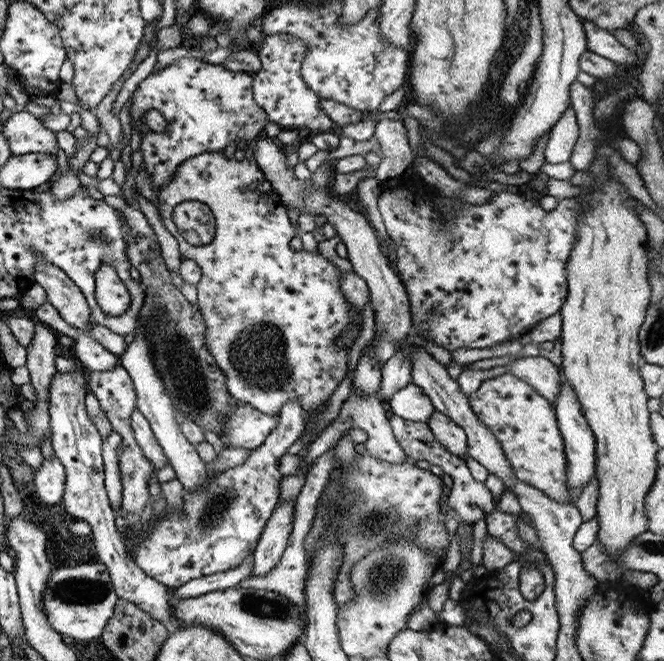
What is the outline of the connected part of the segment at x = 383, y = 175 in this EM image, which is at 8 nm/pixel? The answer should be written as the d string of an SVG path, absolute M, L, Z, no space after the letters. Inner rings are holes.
M381 119L375 126L374 136L383 156L374 160L374 178L381 183L400 176L412 165L414 153L408 146L406 132L399 120Z

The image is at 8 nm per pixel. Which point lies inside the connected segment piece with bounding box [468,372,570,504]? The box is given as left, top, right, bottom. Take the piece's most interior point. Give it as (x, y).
(523, 422)

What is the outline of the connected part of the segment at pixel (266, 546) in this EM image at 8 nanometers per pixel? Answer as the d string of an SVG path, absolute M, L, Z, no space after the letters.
M294 498L277 504L266 520L253 550L252 575L267 573L279 562L292 531Z

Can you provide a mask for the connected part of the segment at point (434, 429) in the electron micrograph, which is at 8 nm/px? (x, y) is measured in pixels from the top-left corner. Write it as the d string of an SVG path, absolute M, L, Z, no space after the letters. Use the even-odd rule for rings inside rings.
M433 409L426 420L433 436L451 453L465 461L466 454L466 434L455 422L448 419L442 412Z

